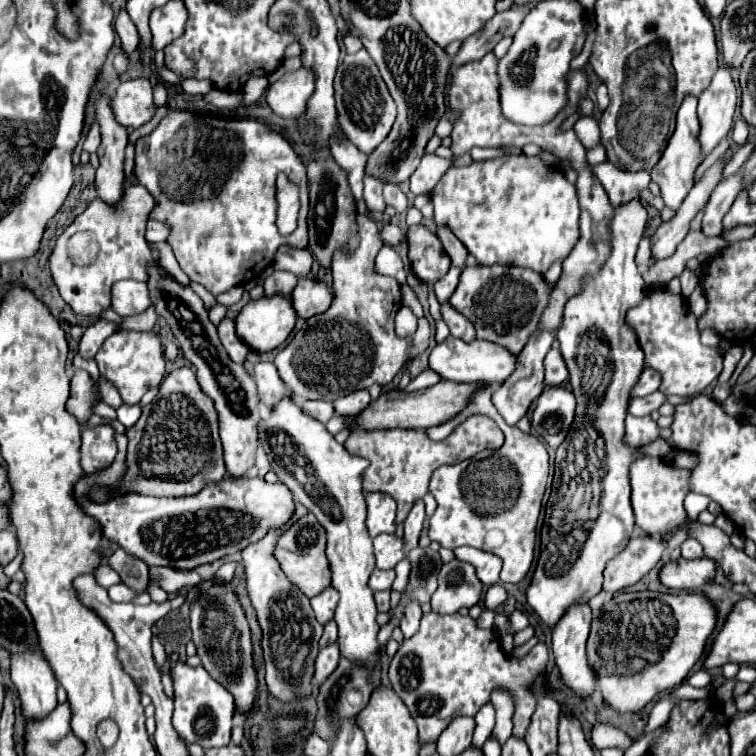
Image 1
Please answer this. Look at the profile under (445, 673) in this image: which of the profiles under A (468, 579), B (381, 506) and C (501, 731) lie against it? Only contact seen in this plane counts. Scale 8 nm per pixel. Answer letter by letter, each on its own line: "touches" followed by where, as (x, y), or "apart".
A: touches (444, 614)
B: apart
C: touches (514, 700)

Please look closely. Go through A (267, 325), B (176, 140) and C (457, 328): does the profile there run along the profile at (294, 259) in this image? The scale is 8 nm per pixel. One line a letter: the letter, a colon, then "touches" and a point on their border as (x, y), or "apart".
A: apart
B: touches (286, 245)
C: apart

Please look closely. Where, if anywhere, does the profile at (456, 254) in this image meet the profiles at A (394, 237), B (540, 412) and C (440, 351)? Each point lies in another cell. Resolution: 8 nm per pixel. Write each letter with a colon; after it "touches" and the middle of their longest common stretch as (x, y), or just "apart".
A: apart
B: apart
C: apart

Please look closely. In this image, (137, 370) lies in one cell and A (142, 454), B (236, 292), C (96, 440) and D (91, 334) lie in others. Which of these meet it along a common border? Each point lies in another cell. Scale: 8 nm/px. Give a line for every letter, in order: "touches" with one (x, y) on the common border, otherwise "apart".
A: touches (163, 378)
B: apart
C: apart
D: touches (104, 341)

